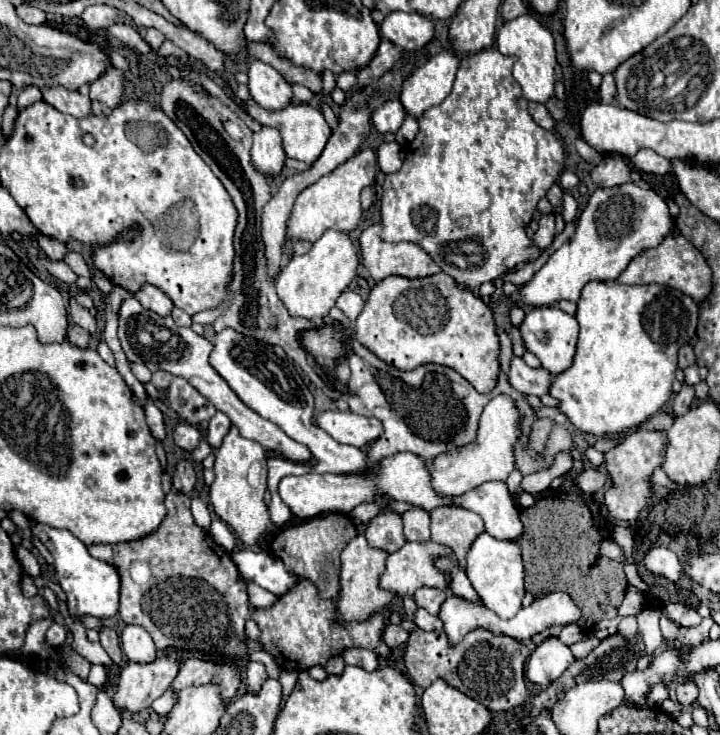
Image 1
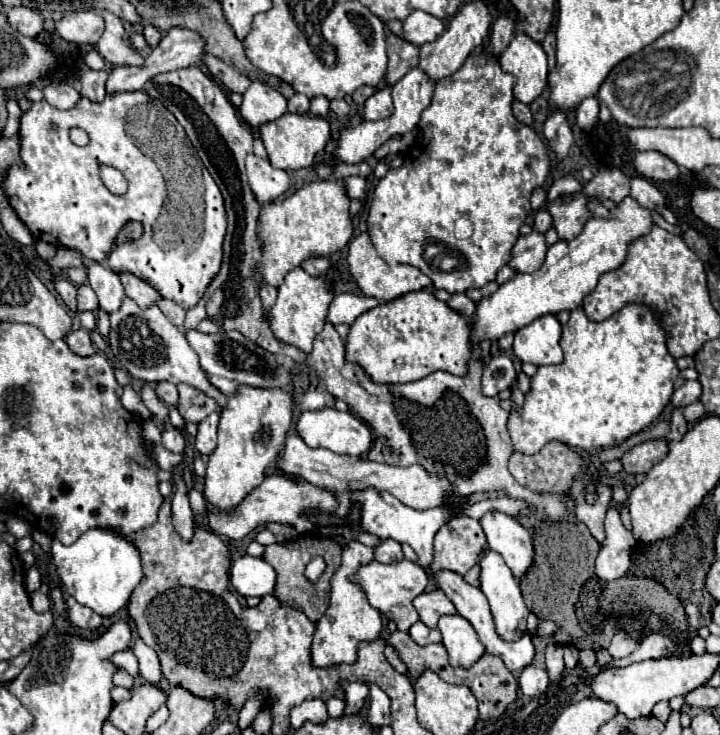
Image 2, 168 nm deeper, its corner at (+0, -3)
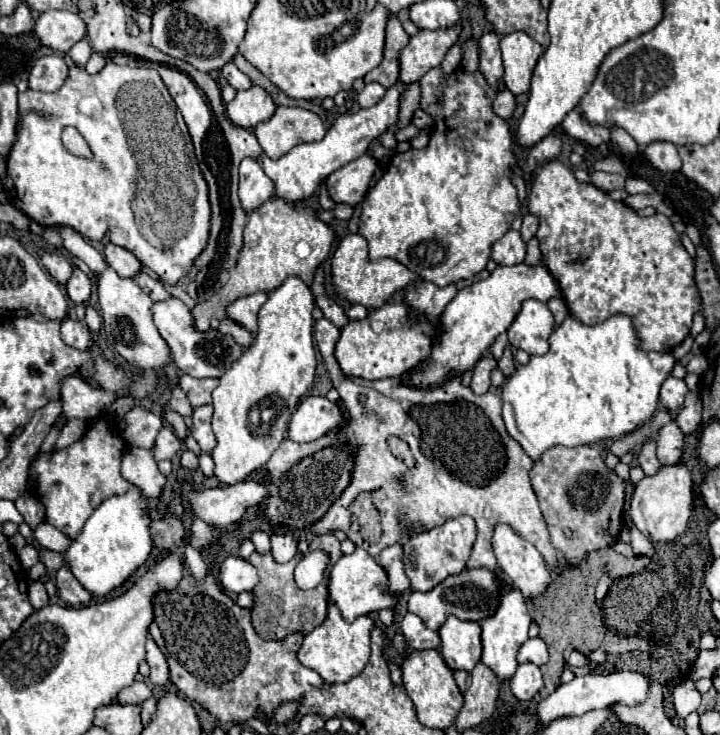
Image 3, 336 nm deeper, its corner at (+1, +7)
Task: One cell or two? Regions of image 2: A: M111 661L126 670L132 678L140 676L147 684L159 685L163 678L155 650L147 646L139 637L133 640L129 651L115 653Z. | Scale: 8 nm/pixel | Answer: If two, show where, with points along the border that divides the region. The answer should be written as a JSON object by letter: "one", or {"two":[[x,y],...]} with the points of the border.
{"A":{"two":[[130,649],[138,662],[139,675]]}}

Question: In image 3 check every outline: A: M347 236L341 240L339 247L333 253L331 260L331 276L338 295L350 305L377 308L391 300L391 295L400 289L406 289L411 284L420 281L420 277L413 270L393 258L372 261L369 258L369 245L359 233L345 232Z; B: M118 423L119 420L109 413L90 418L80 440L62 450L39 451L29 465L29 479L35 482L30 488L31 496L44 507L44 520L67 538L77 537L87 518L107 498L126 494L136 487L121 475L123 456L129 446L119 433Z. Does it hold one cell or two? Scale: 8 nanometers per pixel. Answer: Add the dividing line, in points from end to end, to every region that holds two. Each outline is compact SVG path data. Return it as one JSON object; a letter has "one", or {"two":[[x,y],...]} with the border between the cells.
{"A":"one","B":"one"}

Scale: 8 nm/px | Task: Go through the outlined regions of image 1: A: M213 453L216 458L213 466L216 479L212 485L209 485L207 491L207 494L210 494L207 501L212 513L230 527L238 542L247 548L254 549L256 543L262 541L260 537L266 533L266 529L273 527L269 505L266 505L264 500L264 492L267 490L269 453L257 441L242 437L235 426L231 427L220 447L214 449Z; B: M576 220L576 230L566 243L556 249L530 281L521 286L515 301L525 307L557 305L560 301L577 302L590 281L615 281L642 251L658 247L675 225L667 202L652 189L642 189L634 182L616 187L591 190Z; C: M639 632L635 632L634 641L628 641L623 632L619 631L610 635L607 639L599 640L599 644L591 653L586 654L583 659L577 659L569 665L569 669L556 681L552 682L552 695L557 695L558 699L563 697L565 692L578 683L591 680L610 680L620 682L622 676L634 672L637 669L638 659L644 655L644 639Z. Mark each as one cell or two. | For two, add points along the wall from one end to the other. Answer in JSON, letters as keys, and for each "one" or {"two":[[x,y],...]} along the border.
{"A":"one","B":"one","C":"one"}

